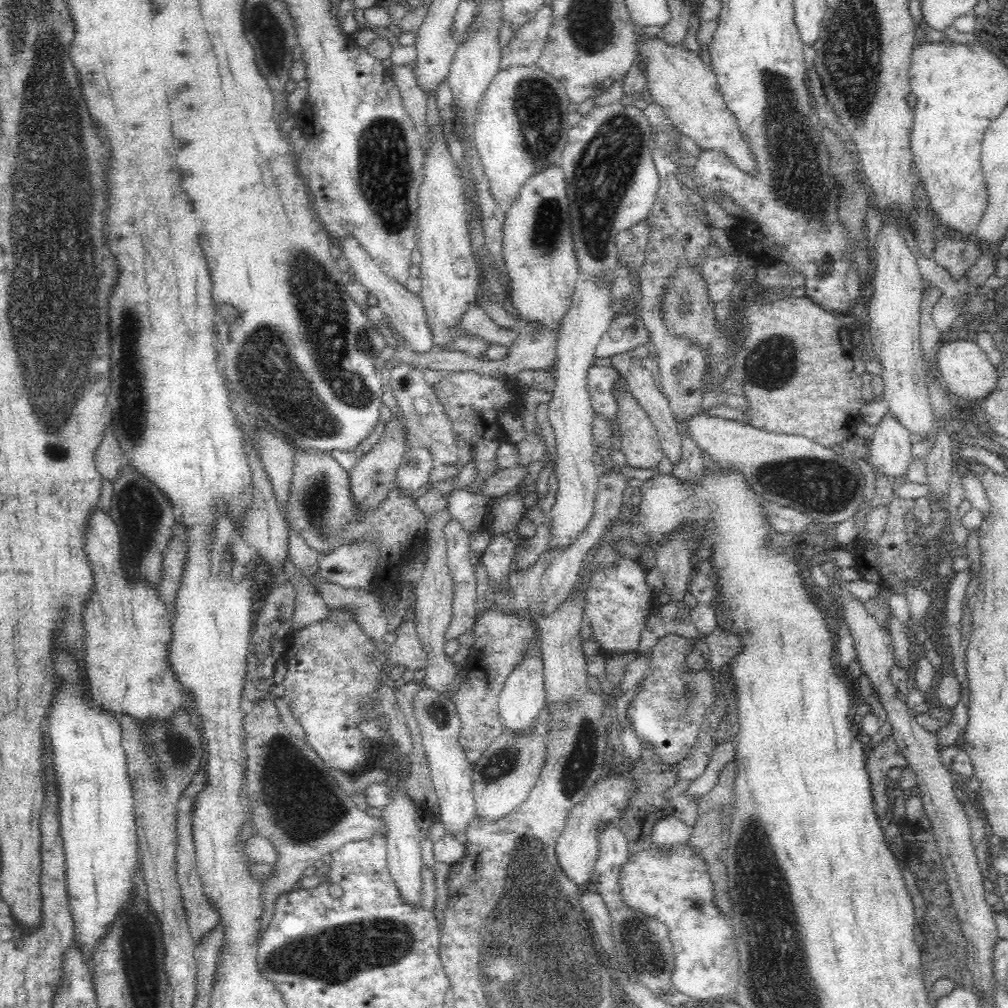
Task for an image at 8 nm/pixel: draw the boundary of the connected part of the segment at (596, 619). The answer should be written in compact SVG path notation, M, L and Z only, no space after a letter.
M620 555L615 565L596 569L595 572L589 576L590 584L588 584L588 590L586 590L586 601L583 610L583 616L590 620L590 626L592 626L593 633L591 637L600 644L601 649L605 649L606 654L602 654L603 656L612 654L612 652L636 652L646 619L650 613L657 610L654 606L654 601L657 598L654 589L651 590L650 586L646 584L648 570L638 564L638 559L626 558L626 556Z

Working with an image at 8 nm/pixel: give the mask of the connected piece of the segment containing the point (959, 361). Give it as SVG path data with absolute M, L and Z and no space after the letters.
M974 338L942 342L934 354L937 375L953 397L982 400L996 388L1000 369L992 365L988 355L978 347Z

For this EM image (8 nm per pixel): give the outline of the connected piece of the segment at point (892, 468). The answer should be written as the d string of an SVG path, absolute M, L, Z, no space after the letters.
M888 410L875 426L870 441L867 463L872 471L898 481L904 479L912 460L910 434Z

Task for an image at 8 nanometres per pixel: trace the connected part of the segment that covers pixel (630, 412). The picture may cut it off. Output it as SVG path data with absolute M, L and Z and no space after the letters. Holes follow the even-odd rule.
M619 378L614 382L612 395L618 401L616 428L621 433L622 447L620 450L626 456L627 465L646 470L657 468L664 454L656 427L652 424L646 411L640 406L640 403L633 397L625 379ZM614 387L619 389L616 390Z

